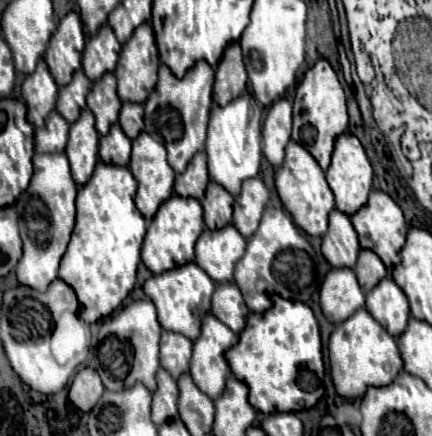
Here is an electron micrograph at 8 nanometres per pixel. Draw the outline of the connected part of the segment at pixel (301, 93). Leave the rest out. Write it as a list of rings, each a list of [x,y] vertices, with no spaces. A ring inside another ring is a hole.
[[[319,59],[315,61],[313,67],[305,71],[301,83],[297,85],[293,103],[293,141],[301,143],[317,159],[317,163],[323,169],[327,169],[335,139],[345,131],[347,131],[347,105],[343,87],[329,61]]]

